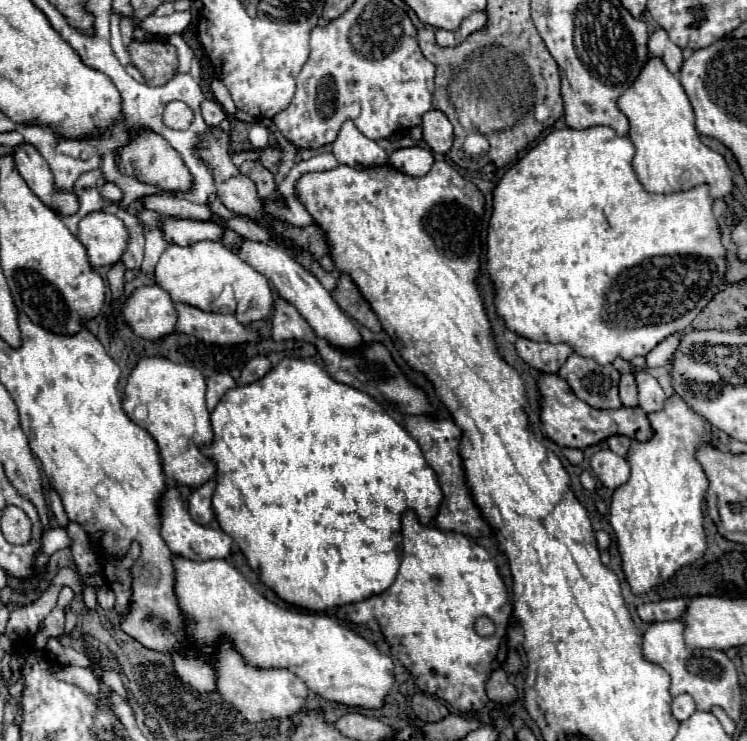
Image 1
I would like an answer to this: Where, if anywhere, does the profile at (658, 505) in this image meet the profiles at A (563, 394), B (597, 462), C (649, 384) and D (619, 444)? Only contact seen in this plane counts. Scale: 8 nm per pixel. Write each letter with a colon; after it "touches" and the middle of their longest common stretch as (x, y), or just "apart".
A: touches (650, 436)
B: touches (629, 475)
C: touches (662, 408)
D: touches (629, 448)

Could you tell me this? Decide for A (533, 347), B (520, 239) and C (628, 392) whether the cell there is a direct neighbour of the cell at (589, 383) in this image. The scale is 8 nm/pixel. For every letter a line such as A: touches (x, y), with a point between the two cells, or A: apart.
A: touches (565, 362)
B: touches (592, 358)
C: touches (618, 391)

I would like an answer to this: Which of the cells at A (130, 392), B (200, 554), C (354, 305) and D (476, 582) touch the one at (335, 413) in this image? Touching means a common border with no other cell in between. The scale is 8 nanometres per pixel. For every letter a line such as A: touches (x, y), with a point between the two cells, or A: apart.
A: touches (209, 443)
B: touches (226, 534)
C: apart
D: touches (400, 558)

